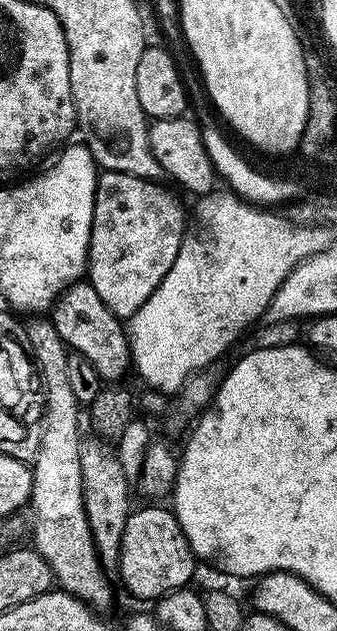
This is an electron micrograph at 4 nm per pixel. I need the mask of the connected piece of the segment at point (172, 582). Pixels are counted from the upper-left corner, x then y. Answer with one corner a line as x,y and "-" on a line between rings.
147,505
132,510
131,516
125,521
125,533
121,533
121,549
119,550
119,561
117,572
123,578
123,583
127,586
127,591
135,599
151,599
150,601
159,600
162,595
167,595
171,591
177,591
180,587
186,587
192,581
195,575
195,566
197,560
181,525
177,521
174,510
167,511
163,505

